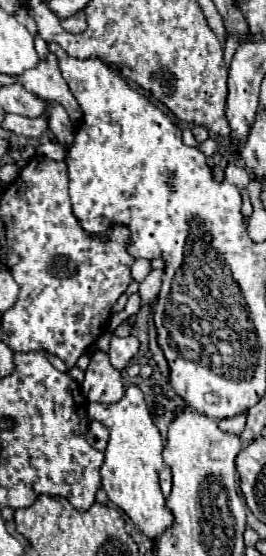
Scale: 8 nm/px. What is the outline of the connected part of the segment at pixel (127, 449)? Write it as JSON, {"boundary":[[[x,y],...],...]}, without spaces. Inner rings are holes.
{"boundary":[[[130,384],[126,386],[120,402],[114,404],[90,402],[88,416],[92,420],[102,422],[110,430],[108,448],[104,454],[106,458],[100,468],[102,488],[106,490],[108,498],[130,516],[130,520],[142,530],[142,534],[146,534],[150,540],[158,540],[158,536],[168,526],[174,524],[174,518],[166,506],[166,500],[158,484],[158,472],[164,468],[162,462],[164,442],[150,416],[142,390],[136,384]]]}

